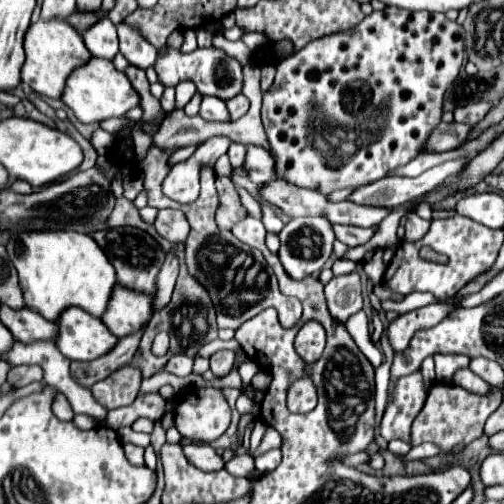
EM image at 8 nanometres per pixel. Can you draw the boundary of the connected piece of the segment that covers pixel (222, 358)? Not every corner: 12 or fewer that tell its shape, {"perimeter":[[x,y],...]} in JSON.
{"perimeter":[[233,351],[211,355],[211,371],[225,377],[233,367]]}

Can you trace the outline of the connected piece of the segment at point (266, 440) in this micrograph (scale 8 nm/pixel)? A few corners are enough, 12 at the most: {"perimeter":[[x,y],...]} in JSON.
{"perimeter":[[267,427],[255,455],[281,447],[281,435]]}

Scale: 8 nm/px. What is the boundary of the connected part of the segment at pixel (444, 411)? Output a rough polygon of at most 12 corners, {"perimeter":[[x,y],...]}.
{"perimeter":[[433,383],[413,421],[411,445],[441,451],[483,435],[503,385],[487,395]]}

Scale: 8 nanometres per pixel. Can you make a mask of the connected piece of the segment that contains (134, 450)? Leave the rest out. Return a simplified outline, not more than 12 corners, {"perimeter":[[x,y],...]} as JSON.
{"perimeter":[[123,443],[125,455],[133,465],[145,465],[143,447]]}

